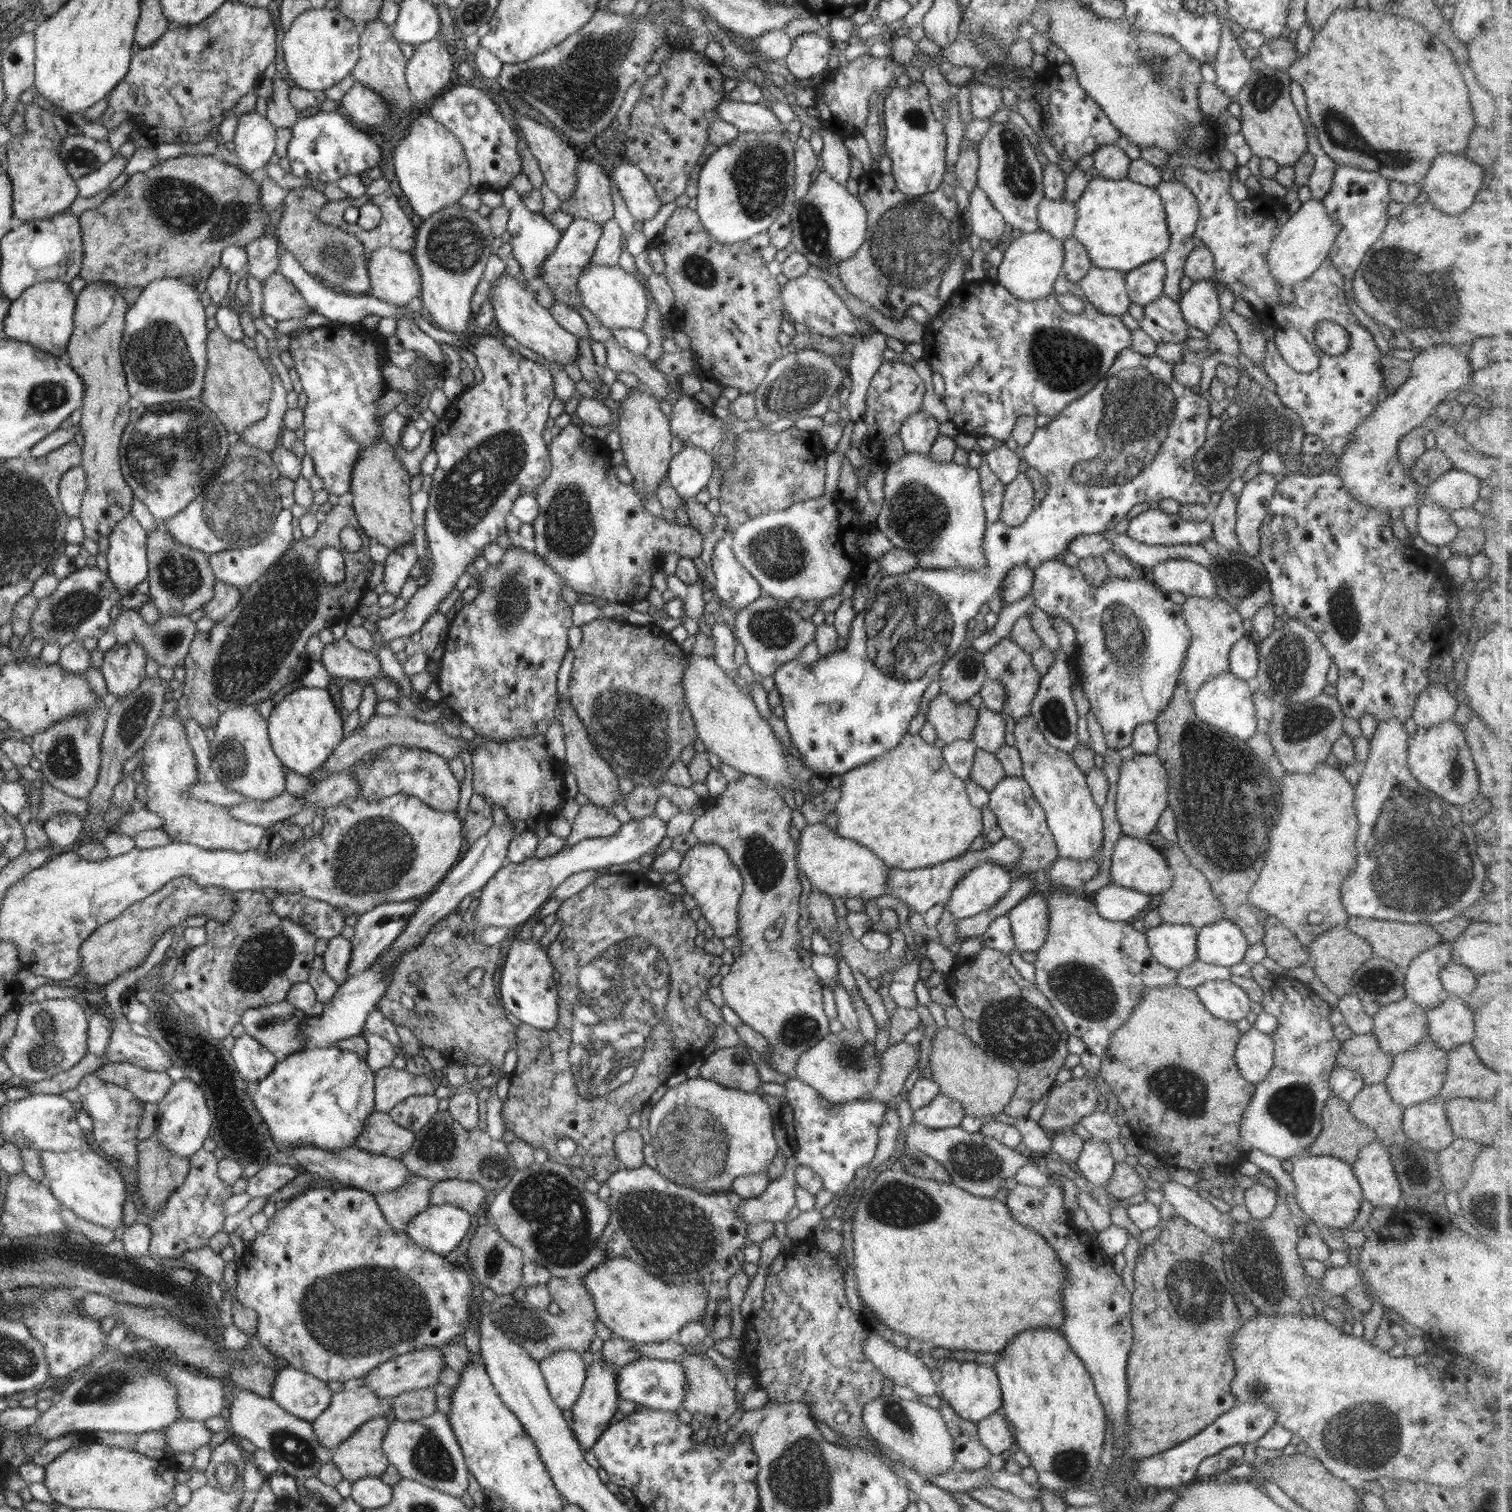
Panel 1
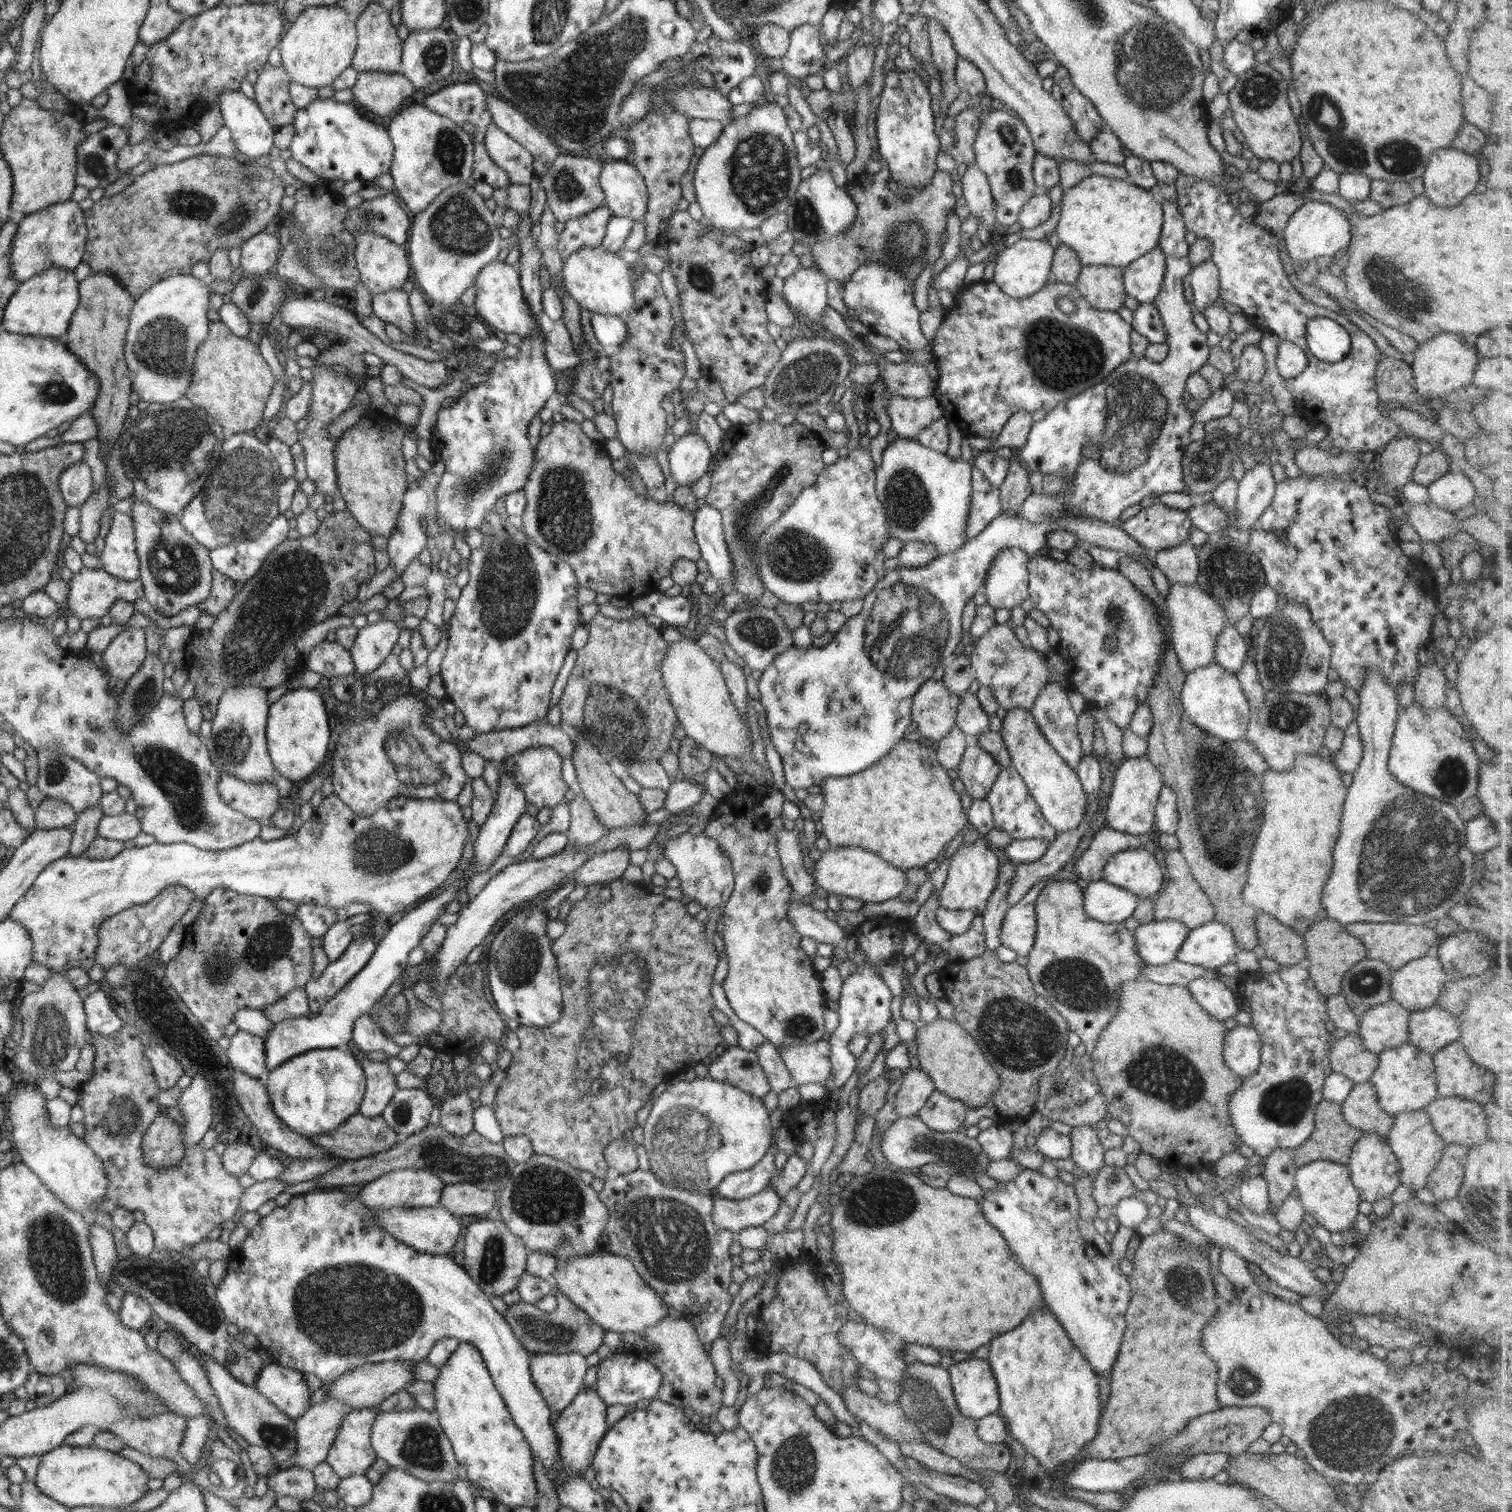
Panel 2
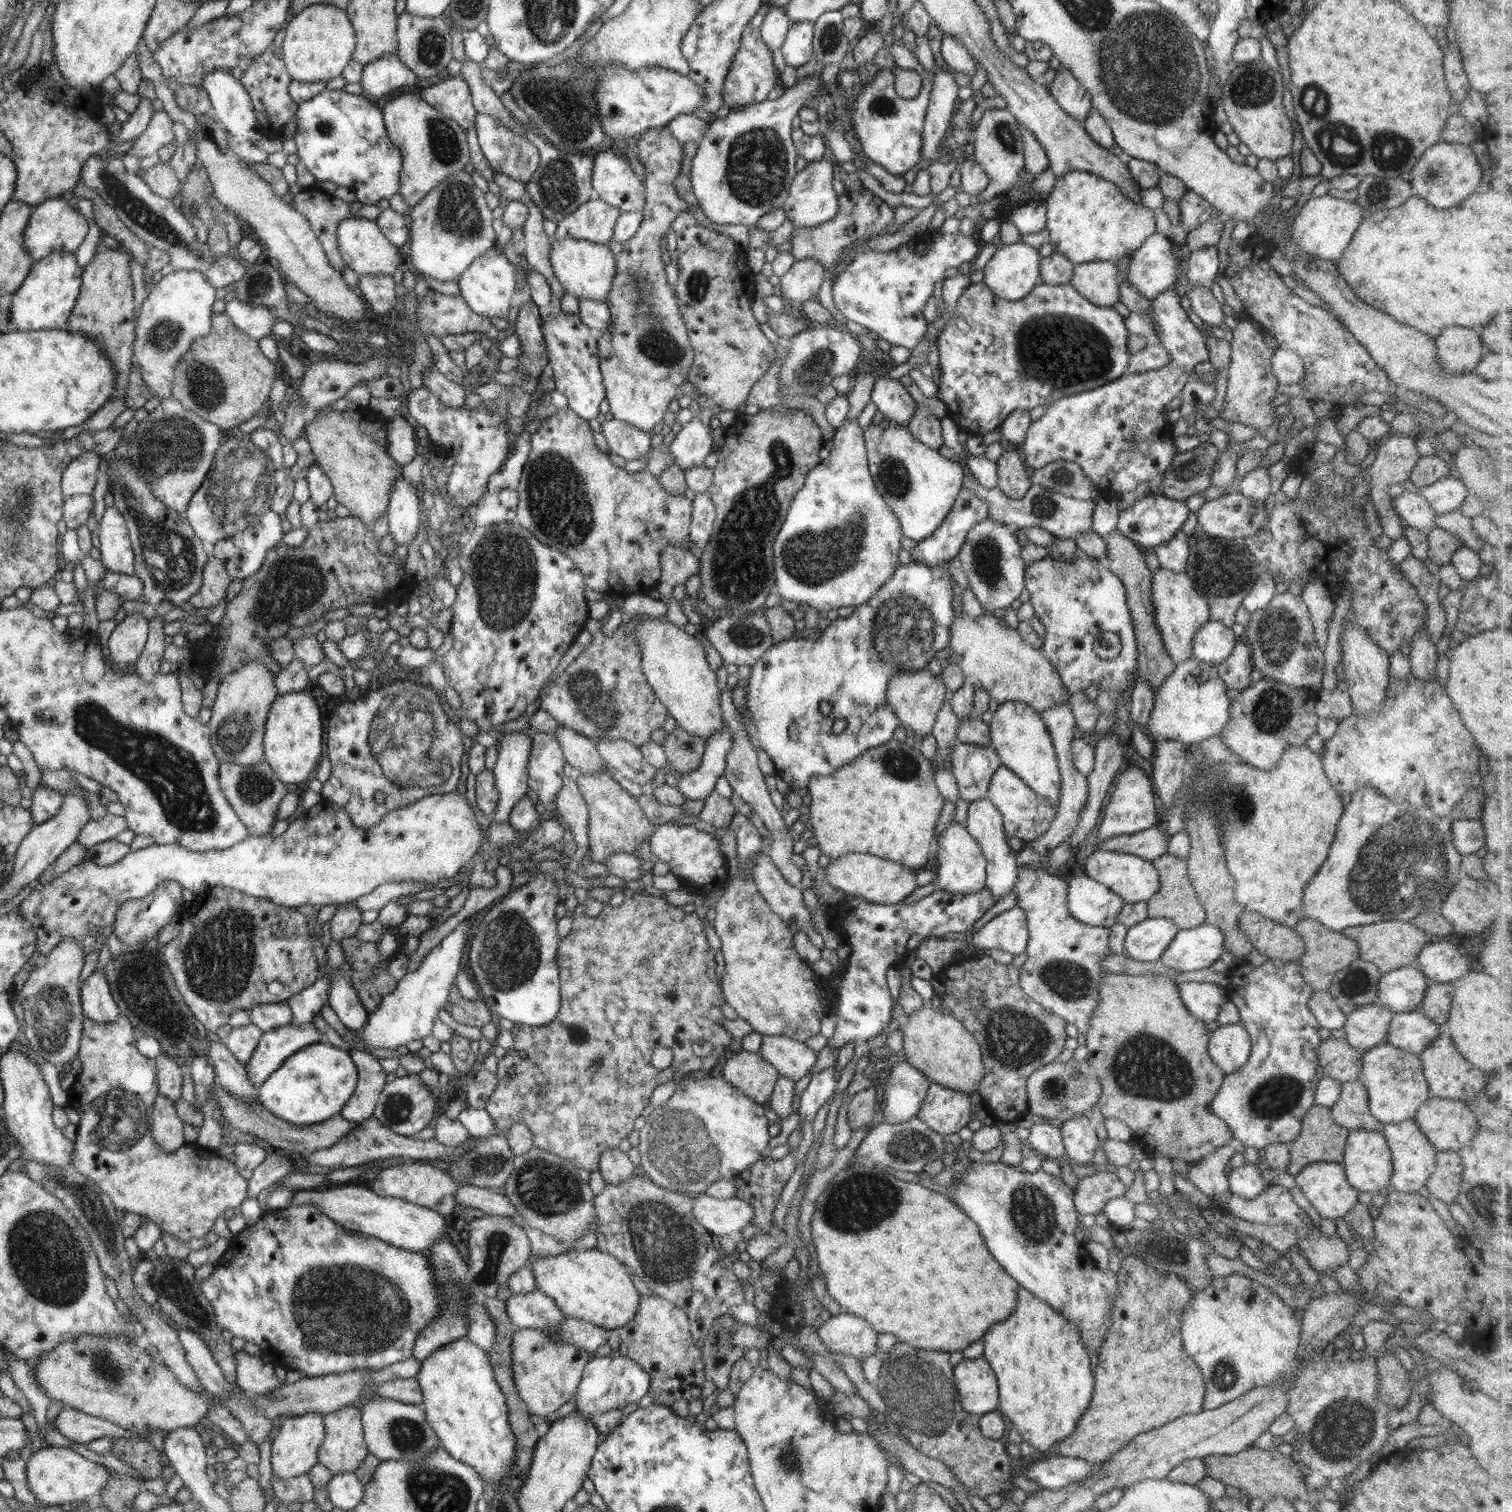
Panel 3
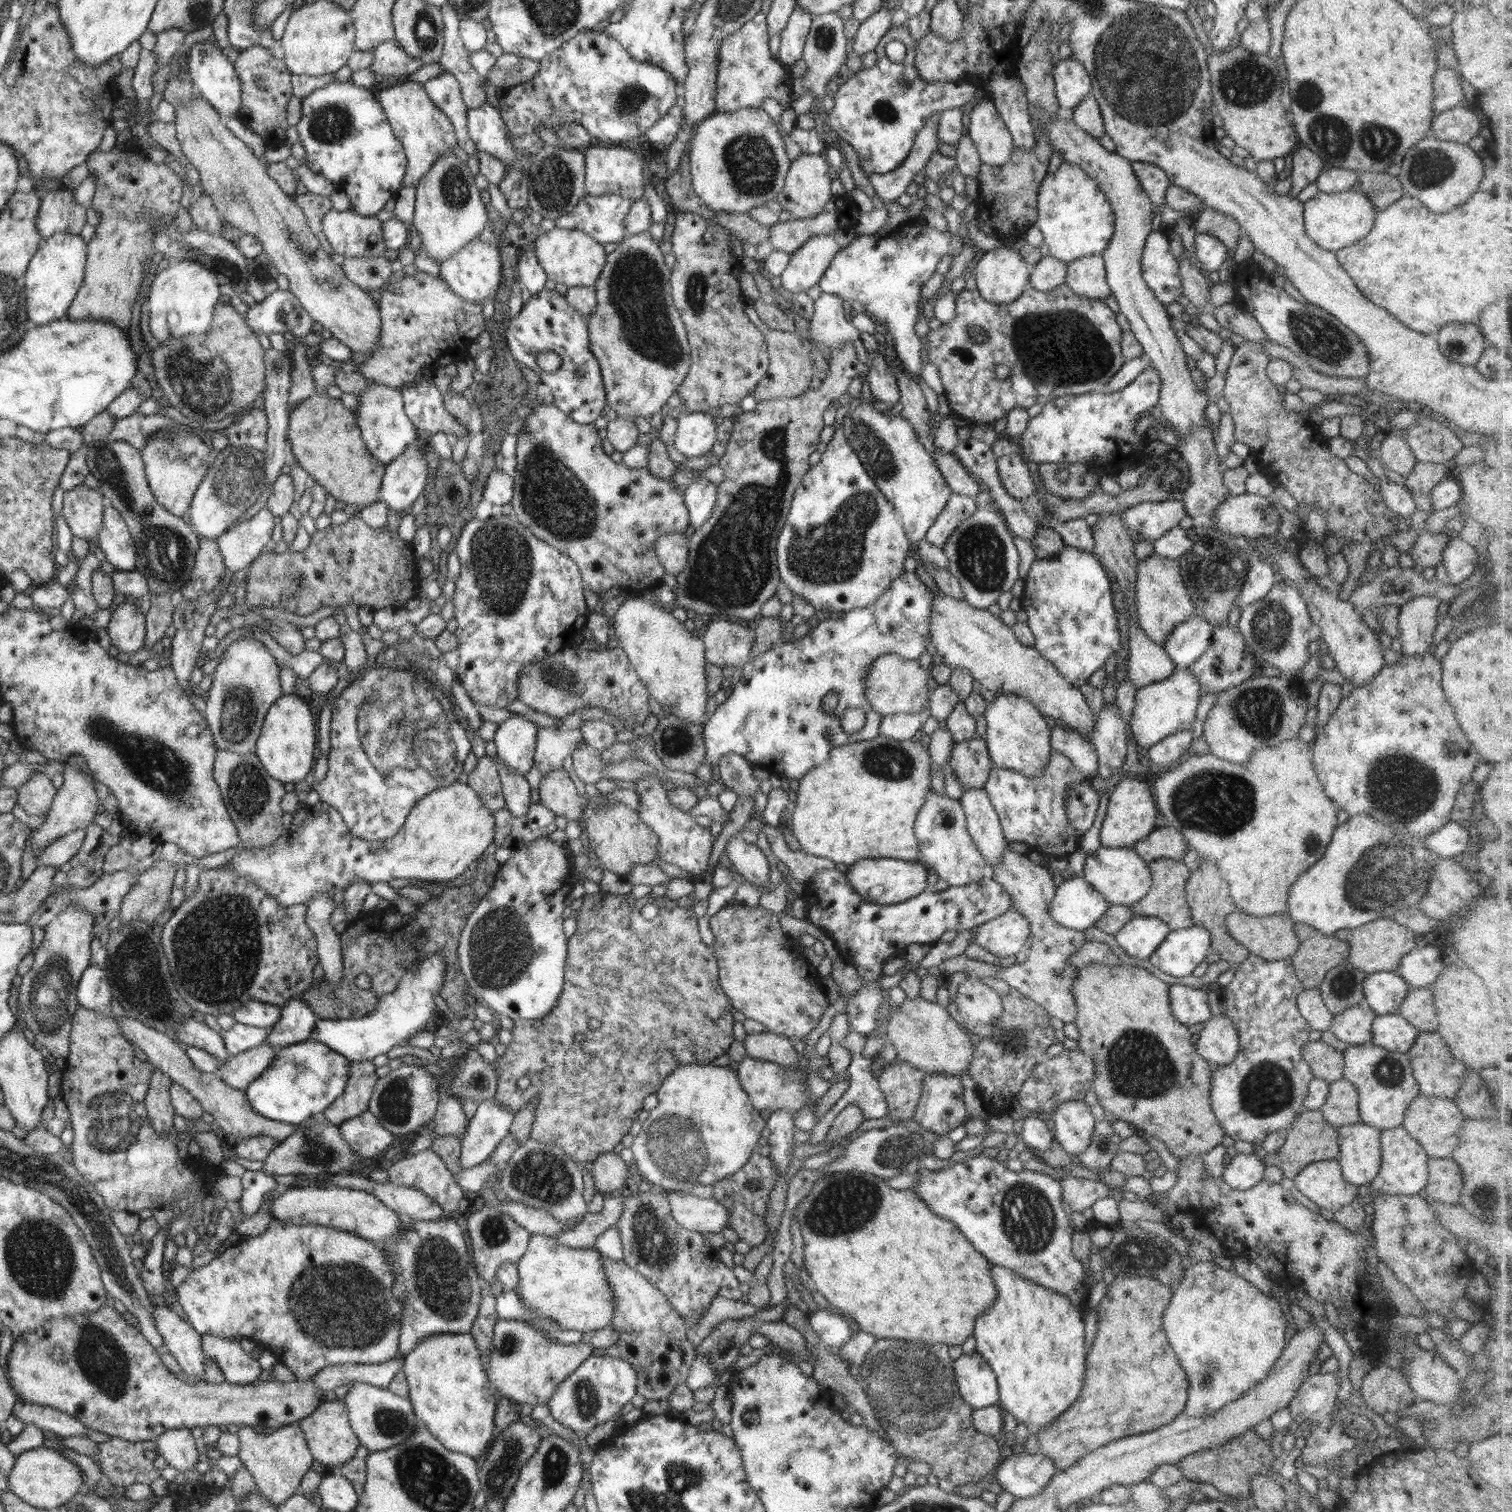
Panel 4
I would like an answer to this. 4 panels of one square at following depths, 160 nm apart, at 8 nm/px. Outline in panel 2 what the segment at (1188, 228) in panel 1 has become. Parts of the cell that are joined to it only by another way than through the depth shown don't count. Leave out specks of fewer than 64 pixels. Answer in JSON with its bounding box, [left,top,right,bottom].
[757,201,1209,790]

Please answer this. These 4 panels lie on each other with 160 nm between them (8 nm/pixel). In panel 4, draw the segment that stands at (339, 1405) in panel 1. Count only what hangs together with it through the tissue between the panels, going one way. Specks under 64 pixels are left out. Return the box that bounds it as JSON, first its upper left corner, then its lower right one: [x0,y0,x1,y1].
[236,1422,316,1507]

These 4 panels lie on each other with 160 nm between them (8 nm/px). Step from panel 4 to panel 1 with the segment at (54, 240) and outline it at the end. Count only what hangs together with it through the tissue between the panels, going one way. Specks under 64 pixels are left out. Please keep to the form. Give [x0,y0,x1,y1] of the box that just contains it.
[2,282,76,358]

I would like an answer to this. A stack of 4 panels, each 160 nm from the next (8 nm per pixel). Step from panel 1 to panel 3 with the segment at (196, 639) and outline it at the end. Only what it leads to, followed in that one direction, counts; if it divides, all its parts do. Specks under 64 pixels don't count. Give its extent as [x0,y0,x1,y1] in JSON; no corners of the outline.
[201,517,412,709]

